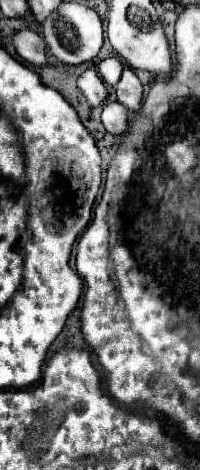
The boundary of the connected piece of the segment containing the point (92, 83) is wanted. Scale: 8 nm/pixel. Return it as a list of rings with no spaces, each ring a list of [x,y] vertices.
[[[88,68],[80,78],[78,78],[78,88],[86,96],[90,106],[102,106],[106,102],[106,86],[102,78],[98,76],[96,70]]]

